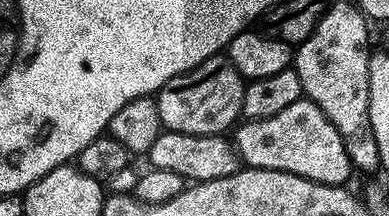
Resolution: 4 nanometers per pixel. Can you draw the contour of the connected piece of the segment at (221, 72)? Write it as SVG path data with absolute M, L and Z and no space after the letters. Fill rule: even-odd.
M217 54L206 58L189 72L183 72L181 76L166 82L155 93L161 125L167 131L182 134L218 136L227 133L227 128L231 129L241 119L245 83L244 77L238 74L227 55Z

